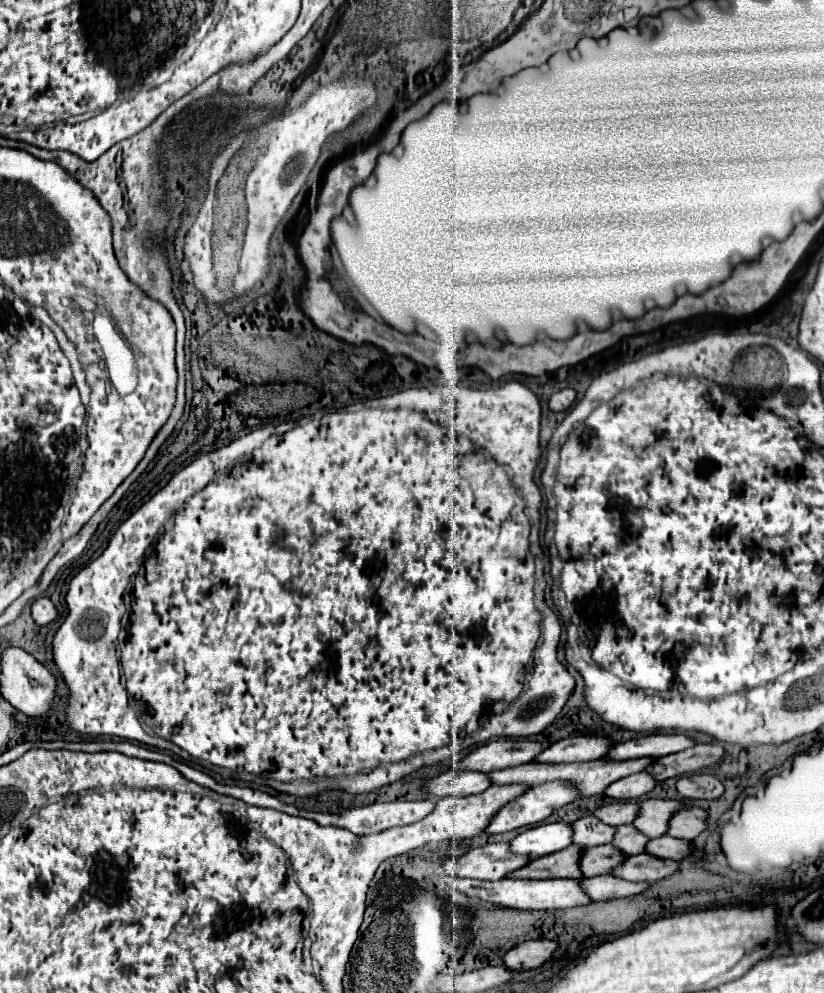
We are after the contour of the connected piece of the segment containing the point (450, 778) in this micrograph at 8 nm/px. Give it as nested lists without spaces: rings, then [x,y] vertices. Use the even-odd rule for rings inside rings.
[[[450,769],[436,779],[426,781],[426,789],[434,797],[466,797],[474,793],[482,793],[484,789],[492,787],[492,781],[488,779],[488,773],[482,771],[466,771],[466,769]]]

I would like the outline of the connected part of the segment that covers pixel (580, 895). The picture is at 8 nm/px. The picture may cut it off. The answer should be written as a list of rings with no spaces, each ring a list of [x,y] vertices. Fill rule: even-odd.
[[[460,879],[458,889],[468,897],[478,897],[496,905],[512,907],[512,909],[570,909],[578,905],[588,905],[592,899],[582,889],[580,881],[576,879],[544,879],[544,881],[530,881],[530,879],[504,879],[504,881],[478,881],[478,879]]]

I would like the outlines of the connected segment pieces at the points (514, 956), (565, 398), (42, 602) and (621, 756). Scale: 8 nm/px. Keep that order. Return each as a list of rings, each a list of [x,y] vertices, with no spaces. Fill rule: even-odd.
[[[550,939],[526,941],[510,949],[504,955],[504,963],[508,969],[538,969],[540,965],[552,959],[556,949],[558,949],[558,943]]]
[[[562,389],[550,397],[550,409],[552,411],[566,411],[572,407],[576,401],[576,391],[574,389]]]
[[[38,597],[30,607],[30,615],[38,625],[46,625],[56,619],[56,609],[48,597]]]
[[[656,733],[656,735],[646,735],[646,737],[638,737],[632,741],[624,741],[618,743],[610,753],[608,759],[616,759],[616,761],[624,761],[624,759],[636,759],[636,757],[664,757],[664,755],[672,755],[678,751],[684,751],[688,747],[694,747],[696,741],[688,735],[664,735],[664,733]]]

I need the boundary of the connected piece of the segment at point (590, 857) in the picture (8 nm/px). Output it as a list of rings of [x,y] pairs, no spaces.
[[[602,845],[602,847],[586,847],[582,857],[582,873],[584,877],[596,877],[596,875],[608,875],[616,867],[620,867],[628,855],[624,855],[614,845]]]

